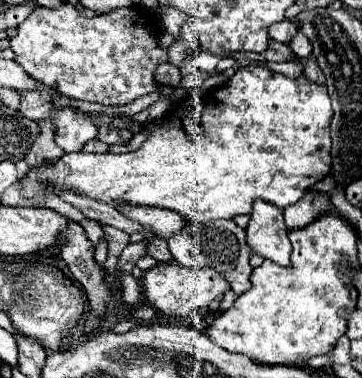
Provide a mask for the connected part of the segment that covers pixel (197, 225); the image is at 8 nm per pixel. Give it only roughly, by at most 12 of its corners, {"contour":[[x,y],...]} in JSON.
{"contour":[[233,220],[191,222],[167,240],[181,266],[251,288],[251,248]]}

